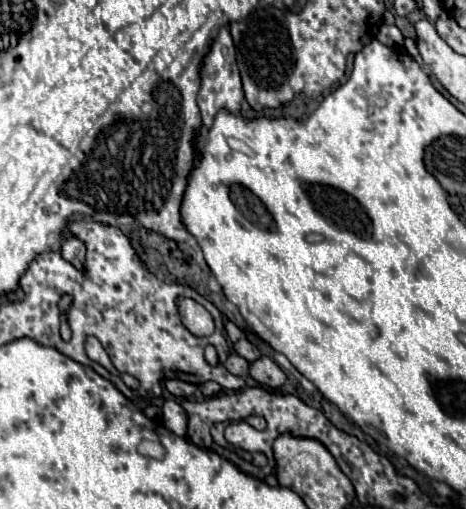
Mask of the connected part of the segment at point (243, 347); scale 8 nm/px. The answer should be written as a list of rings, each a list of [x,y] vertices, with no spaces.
[[[247,339],[237,341],[237,343],[235,343],[235,351],[237,351],[237,353],[243,357],[243,359],[247,359],[249,363],[253,363],[255,359],[261,359],[259,349],[257,349],[253,343],[249,343]]]

